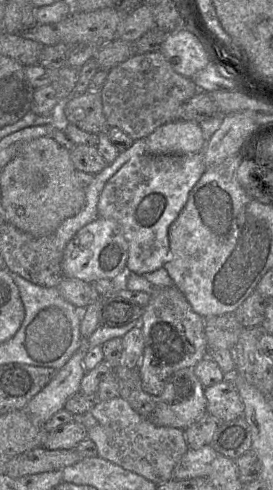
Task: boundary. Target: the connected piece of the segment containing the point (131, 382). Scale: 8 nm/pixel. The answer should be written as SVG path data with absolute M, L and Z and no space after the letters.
M123 365L118 366L113 371L116 371L119 383L119 396L129 403L129 405L143 418L152 424L160 427L171 427L178 429L186 429L197 421L204 413L206 413L207 400L204 395L205 387L194 374L194 367L187 367L174 372L168 379L163 392L158 395L146 393L141 386L141 378L138 369L128 369Z

